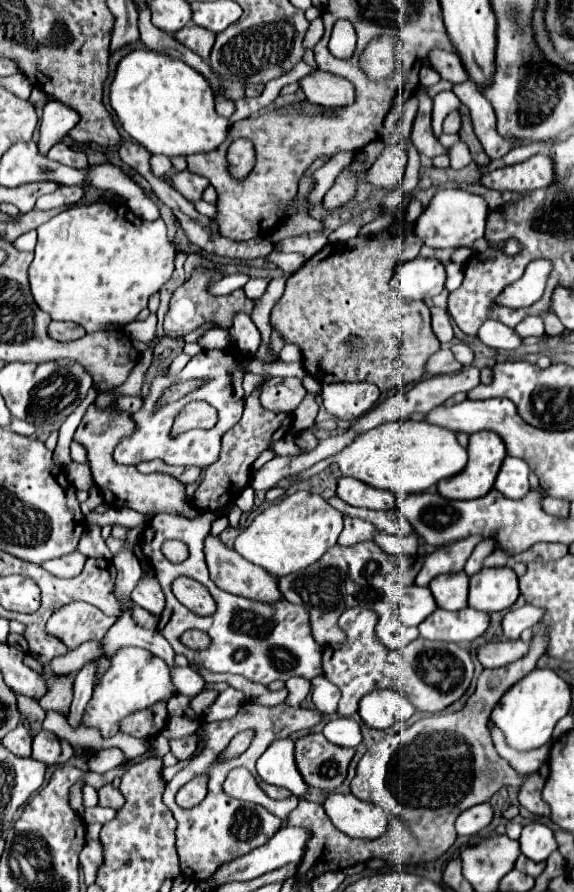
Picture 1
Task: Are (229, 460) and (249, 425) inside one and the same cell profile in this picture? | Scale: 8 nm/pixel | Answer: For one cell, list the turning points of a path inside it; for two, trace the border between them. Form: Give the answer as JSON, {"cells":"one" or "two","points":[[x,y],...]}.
{"cells":"one","points":[[240,442],[246,436]]}

